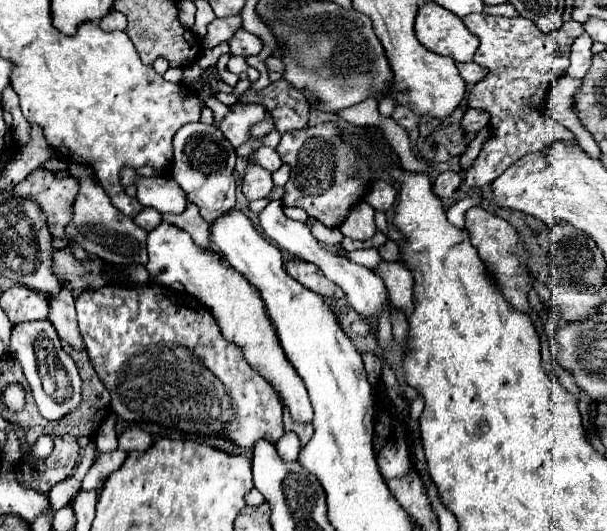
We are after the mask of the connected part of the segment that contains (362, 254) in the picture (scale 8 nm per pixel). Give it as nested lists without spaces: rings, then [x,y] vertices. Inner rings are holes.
[[[338,244],[336,248],[344,252],[351,261],[370,269],[374,269],[382,261],[376,248],[360,249],[352,252],[347,252],[341,244]]]

